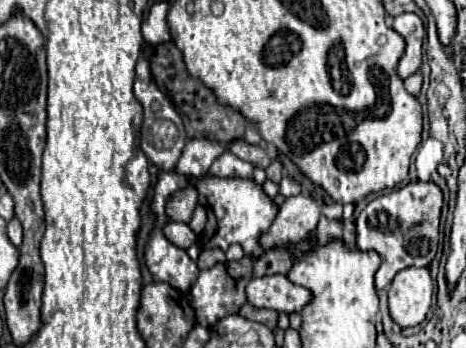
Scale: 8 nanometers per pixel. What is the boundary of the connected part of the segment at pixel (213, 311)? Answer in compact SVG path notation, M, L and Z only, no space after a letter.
M244 255L240 261L224 261L216 263L210 269L200 271L196 283L192 285L192 307L196 311L196 319L202 327L212 327L216 319L222 319L224 315L238 313L238 309L246 303L246 285L254 277L254 257Z

